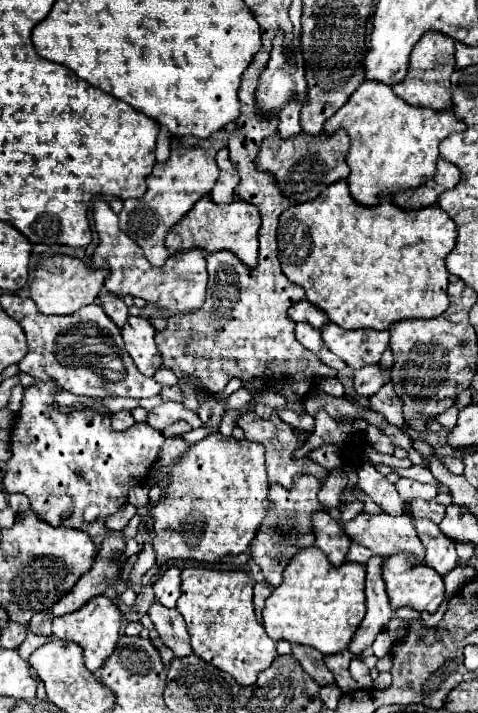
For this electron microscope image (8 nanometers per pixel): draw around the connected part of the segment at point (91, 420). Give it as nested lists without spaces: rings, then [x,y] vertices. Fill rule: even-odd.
[[[36,380],[32,386],[24,390],[24,400],[20,412],[14,414],[14,428],[12,428],[12,458],[8,460],[8,470],[2,478],[2,484],[8,492],[20,492],[26,494],[30,500],[32,510],[42,518],[48,520],[52,526],[72,526],[88,532],[92,538],[106,538],[110,530],[106,528],[106,516],[116,514],[128,498],[128,490],[136,484],[146,484],[152,466],[156,464],[158,452],[164,444],[164,438],[172,434],[184,434],[192,430],[188,422],[176,422],[164,430],[156,430],[148,426],[146,422],[136,422],[124,432],[116,432],[112,428],[110,414],[96,412],[92,408],[82,408],[82,410],[62,410],[60,406],[54,406],[54,396],[58,392],[58,386],[54,380]],[[88,506],[98,506],[100,508],[100,518],[94,522],[84,520],[84,510]],[[70,510],[70,518],[62,518],[62,514]]]

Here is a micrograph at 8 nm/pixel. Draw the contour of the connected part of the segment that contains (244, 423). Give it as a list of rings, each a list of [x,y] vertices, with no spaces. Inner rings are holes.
[[[248,412],[242,418],[238,418],[236,424],[242,426],[246,440],[256,440],[256,442],[264,444],[264,448],[266,448],[266,470],[268,470],[268,482],[270,484],[280,484],[284,488],[292,488],[294,476],[302,476],[302,474],[312,474],[320,482],[324,482],[328,478],[330,470],[324,468],[324,466],[320,466],[318,462],[314,462],[310,456],[304,456],[304,458],[296,458],[294,456],[296,450],[300,450],[308,442],[308,438],[312,436],[312,432],[302,432],[302,434],[296,432],[294,426],[282,422],[276,412],[272,412],[272,416],[268,420],[260,418],[254,412]]]

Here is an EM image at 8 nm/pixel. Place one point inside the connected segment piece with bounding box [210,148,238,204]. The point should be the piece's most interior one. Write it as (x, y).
(222, 193)

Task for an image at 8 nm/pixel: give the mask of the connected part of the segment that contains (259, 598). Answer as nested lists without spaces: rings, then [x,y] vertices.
[[[258,582],[254,586],[254,608],[256,608],[256,618],[262,622],[262,608],[266,598],[270,596],[270,584],[268,582]]]

